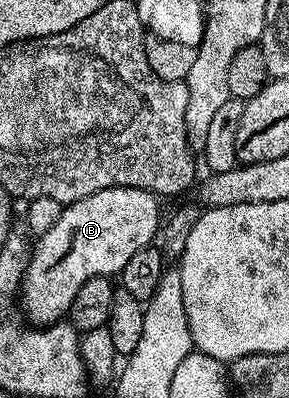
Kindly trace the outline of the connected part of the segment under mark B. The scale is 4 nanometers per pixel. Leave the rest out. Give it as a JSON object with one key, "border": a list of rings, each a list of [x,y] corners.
{"border":[[[106,187],[63,206],[58,223],[39,234],[31,246],[28,266],[20,280],[19,312],[36,327],[67,318],[70,303],[74,303],[74,295],[86,279],[115,278],[134,254],[157,240],[162,224],[159,203],[151,189]]]}

